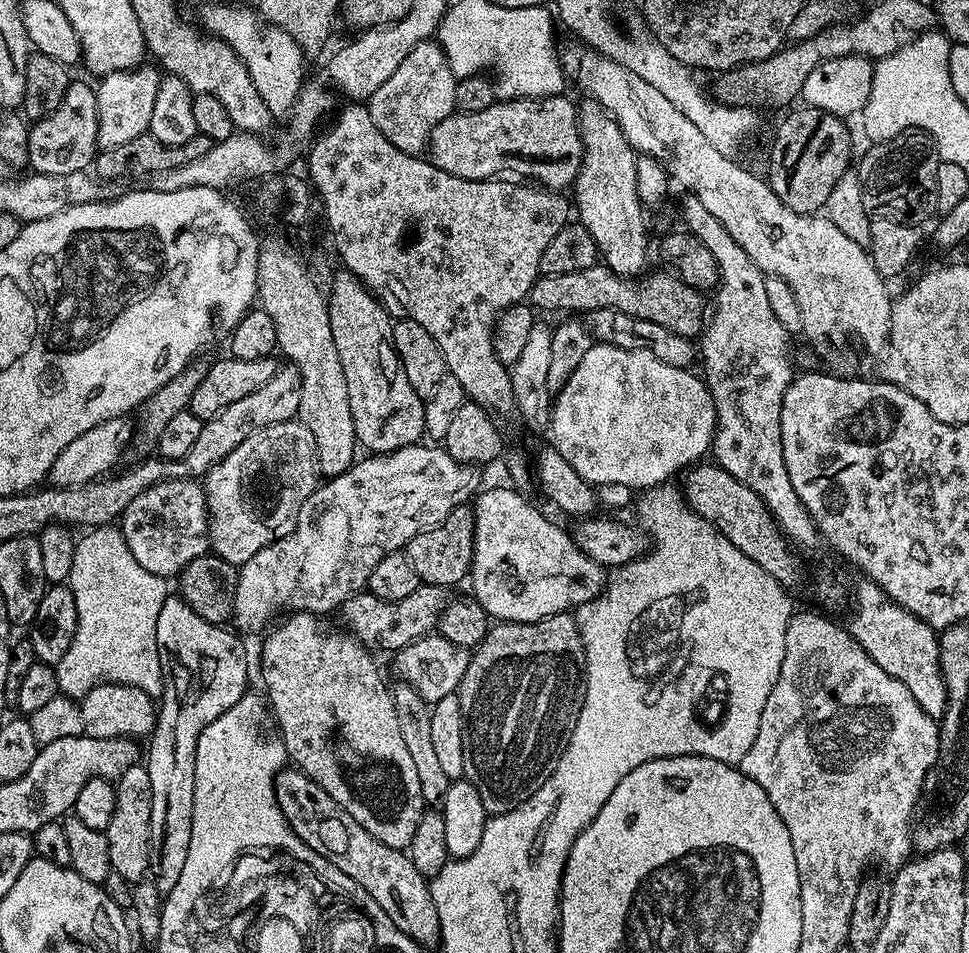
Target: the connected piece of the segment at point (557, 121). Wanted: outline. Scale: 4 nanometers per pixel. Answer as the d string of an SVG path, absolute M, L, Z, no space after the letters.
M566 97L500 100L477 112L453 111L434 126L427 155L438 170L446 170L454 178L490 180L511 174L546 188L564 190L575 181L584 157L578 108Z

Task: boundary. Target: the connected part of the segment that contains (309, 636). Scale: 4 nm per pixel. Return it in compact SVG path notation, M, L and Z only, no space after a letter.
M294 612L285 615L263 637L260 676L264 679L263 691L270 712L276 715L276 724L280 727L279 739L284 741L289 761L318 782L318 786L322 786L322 790L326 790L326 794L330 794L330 798L334 798L334 802L338 802L338 806L342 806L362 830L370 830L370 834L386 846L406 850L426 805L417 768L402 739L402 726L398 726L398 710L392 701L389 685L384 685L369 649L347 631L335 632L320 620L323 619L311 612Z

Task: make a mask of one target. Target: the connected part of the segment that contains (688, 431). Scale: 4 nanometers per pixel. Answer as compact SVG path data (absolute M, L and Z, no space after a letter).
M599 342L593 343L592 349L587 352L586 358L582 358L582 362L578 362L578 370L574 370L570 374L570 378L561 386L560 391L555 393L554 399L552 401L552 414L548 418L548 426L546 429L546 436L549 436L551 447L558 450L558 454L562 454L562 458L566 458L566 462L570 462L570 466L574 466L574 470L578 470L578 474L583 480L588 481L589 484L593 486L599 486L605 484L606 482L622 482L622 486L630 486L633 490L647 490L650 488L655 488L665 482L671 481L673 479L672 475L677 472L677 474L683 473L685 469L689 466L695 465L697 461L701 459L700 456L703 452L707 453L712 446L712 438L716 434L716 407L712 401L712 395L710 390L704 384L703 379L699 375L695 376L695 371L689 370L687 368L679 368L678 366L666 366L666 362L661 362L659 358L654 358L654 354L646 354L646 350L622 350L618 346L613 344L601 344Z

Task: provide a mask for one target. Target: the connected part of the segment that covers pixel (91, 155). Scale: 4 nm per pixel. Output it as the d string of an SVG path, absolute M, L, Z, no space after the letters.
M73 79L57 108L29 127L27 167L33 173L63 176L91 169L98 151L97 138L96 89L91 83L88 85L84 80Z

